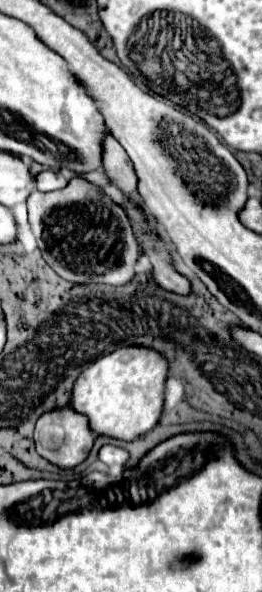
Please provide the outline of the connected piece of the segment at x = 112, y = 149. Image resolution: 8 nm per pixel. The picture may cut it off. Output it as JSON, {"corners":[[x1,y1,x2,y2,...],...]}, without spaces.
{"corners":[[109,133,103,137,103,169,111,183,119,187,127,197,137,199,137,175,133,171,133,165,125,153,125,149,109,137]]}

